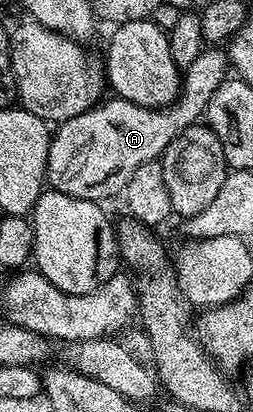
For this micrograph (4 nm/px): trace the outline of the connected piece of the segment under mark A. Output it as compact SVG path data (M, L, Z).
M209 47L199 55L199 59L195 59L195 63L191 63L189 69L184 70L180 93L164 109L139 107L114 96L113 101L102 100L93 108L60 122L49 142L45 168L48 188L75 199L98 203L105 203L116 193L118 196L143 163L158 160L167 143L171 143L179 131L198 124L204 118L207 103L211 103L211 95L215 95L215 87L226 80L226 54L220 48Z

